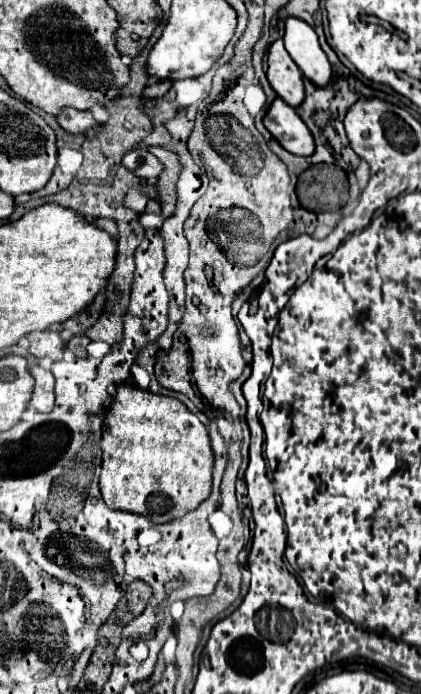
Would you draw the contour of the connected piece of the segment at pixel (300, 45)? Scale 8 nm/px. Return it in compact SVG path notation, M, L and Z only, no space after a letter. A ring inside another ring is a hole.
M289 16L285 20L285 48L293 62L299 66L299 70L317 86L327 86L331 80L331 64L325 56L325 52L319 46L315 30L299 20Z

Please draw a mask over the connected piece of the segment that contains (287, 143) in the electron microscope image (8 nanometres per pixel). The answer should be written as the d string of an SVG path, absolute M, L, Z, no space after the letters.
M275 98L271 102L263 124L287 152L297 156L311 156L315 152L309 128L285 100Z

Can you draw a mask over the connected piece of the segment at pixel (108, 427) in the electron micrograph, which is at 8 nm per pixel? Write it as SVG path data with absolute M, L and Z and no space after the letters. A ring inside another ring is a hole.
M119 384L113 404L107 408L103 422L103 464L101 464L101 496L109 508L127 510L149 518L151 522L169 522L195 510L211 494L213 452L205 424L177 398L153 394L133 384Z

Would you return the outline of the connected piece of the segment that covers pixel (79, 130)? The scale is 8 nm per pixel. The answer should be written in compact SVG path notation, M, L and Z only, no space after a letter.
M63 108L57 114L57 122L71 134L85 134L95 126L99 126L89 110L75 110L75 108Z

